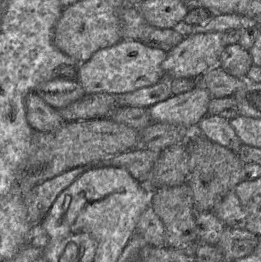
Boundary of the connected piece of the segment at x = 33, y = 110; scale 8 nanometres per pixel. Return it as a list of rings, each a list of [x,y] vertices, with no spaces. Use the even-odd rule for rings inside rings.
[[[34,92],[25,98],[25,109],[27,121],[36,132],[55,131],[66,123],[55,108],[45,103]]]

